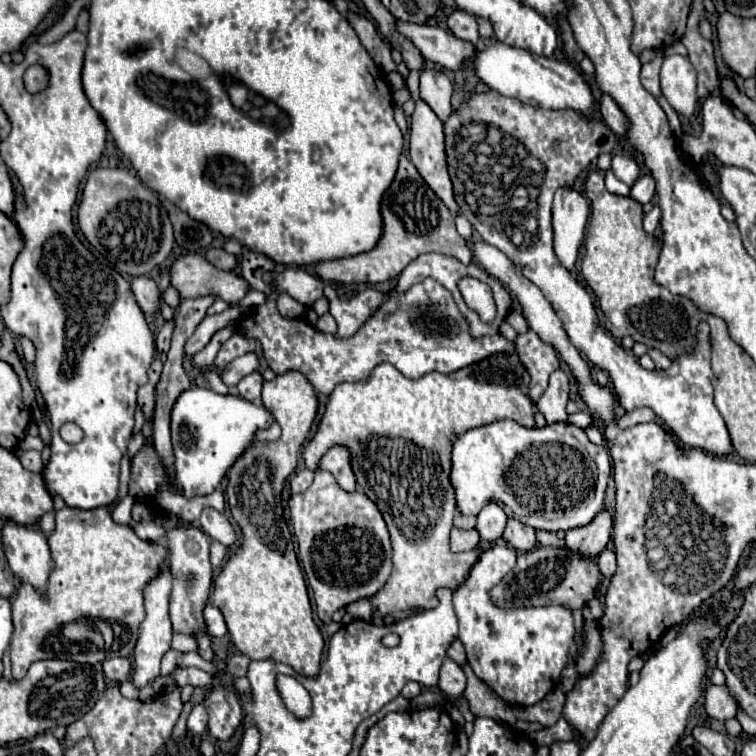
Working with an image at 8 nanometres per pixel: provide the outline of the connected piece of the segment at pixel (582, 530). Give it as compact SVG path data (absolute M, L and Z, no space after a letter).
M603 508L587 526L571 528L563 539L559 539L554 532L543 530L536 531L536 538L539 544L545 546L571 548L585 556L597 556L611 540L611 532L613 516L607 508Z

